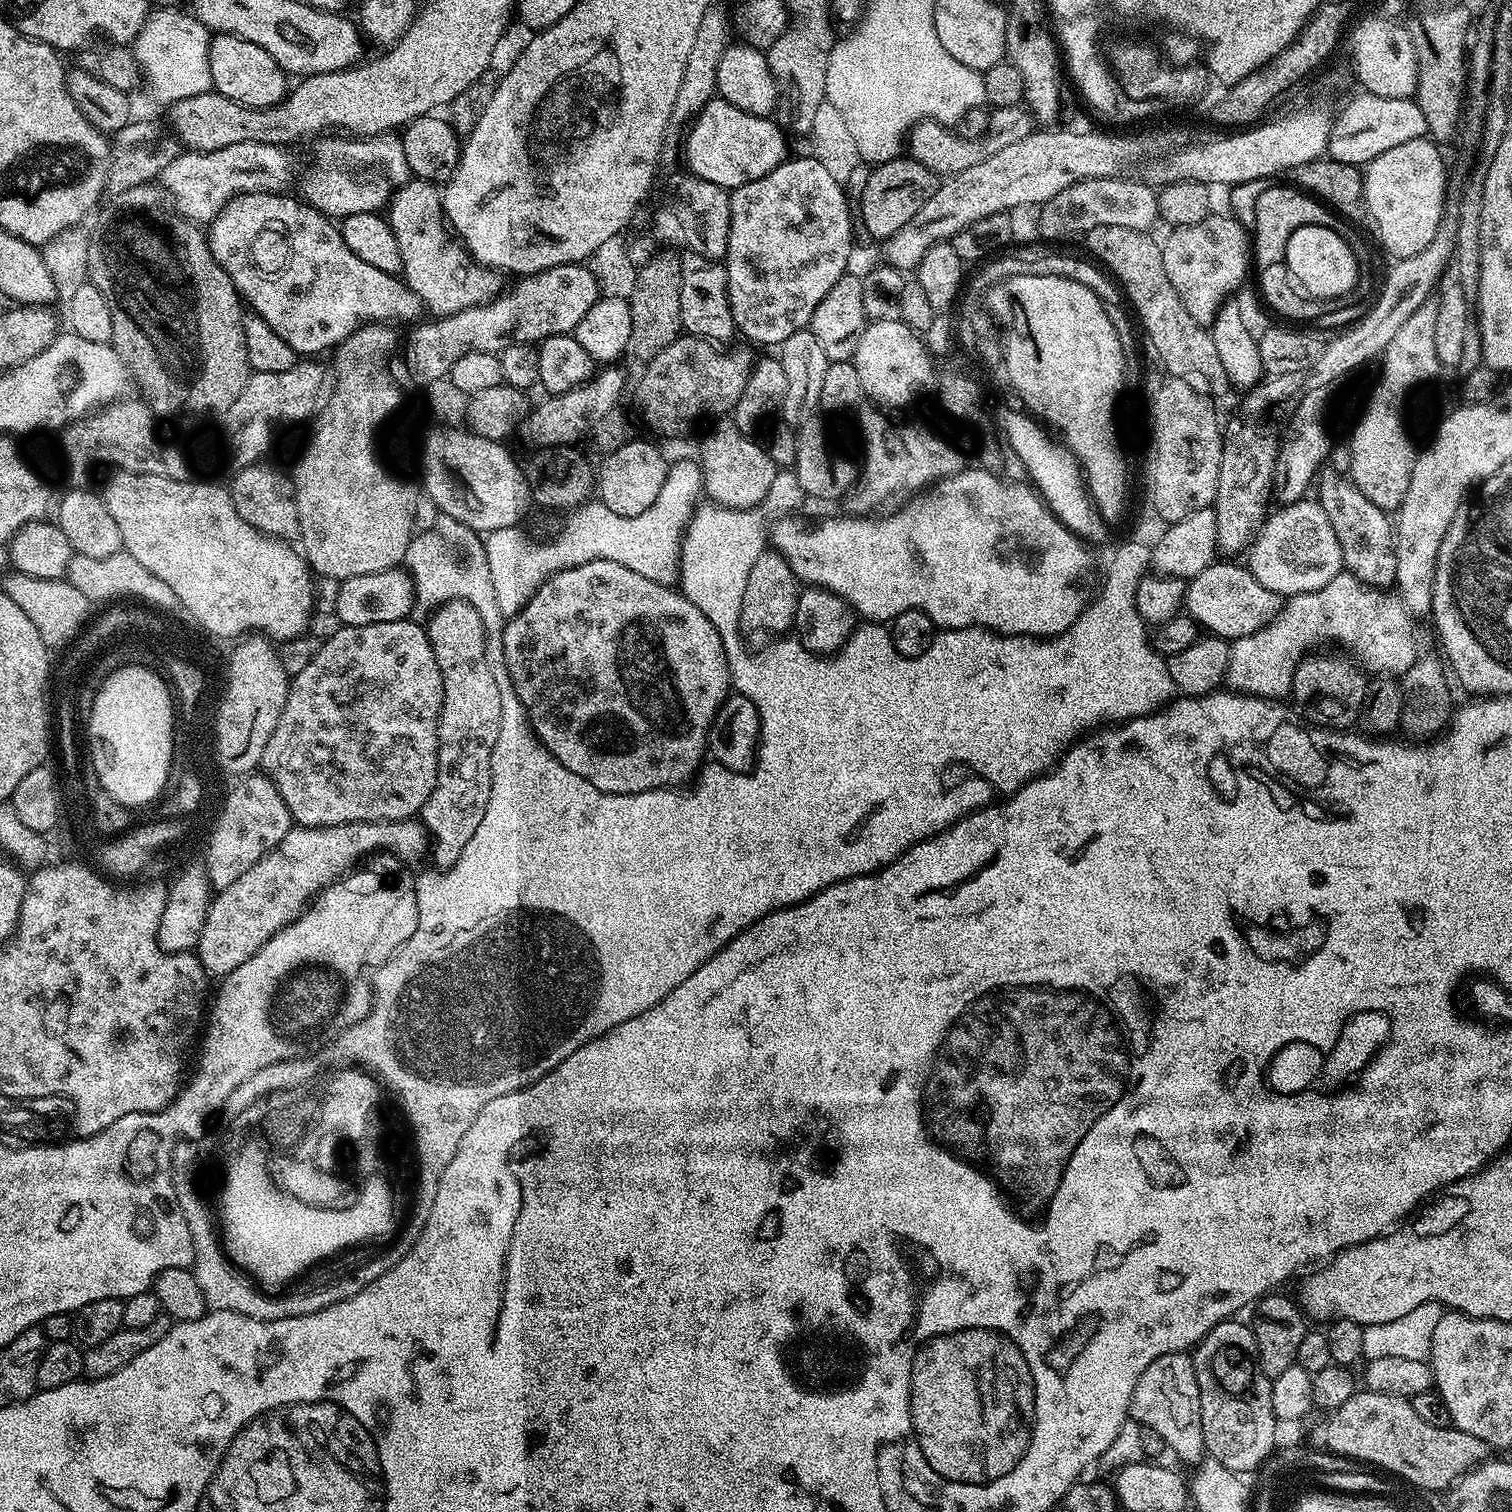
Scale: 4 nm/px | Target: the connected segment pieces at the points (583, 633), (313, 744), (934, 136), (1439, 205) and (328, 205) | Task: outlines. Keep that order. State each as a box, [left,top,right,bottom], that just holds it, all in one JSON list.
[[502,560,730,794],[264,619,442,828],[906,104,1034,174],[1363,138,1448,260],[299,134,410,218]]

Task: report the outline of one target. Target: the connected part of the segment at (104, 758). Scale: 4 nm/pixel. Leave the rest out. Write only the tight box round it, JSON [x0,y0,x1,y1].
[86,664,174,802]

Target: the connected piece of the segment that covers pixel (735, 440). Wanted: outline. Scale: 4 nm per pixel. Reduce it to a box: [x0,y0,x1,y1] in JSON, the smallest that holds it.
[698,418,777,508]

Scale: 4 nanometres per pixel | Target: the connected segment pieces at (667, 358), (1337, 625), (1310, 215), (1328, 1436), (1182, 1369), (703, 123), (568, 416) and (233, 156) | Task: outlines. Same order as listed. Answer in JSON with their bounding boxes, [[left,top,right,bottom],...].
[[636,334,754,436],[1226,570,1418,700],[1250,186,1372,268],[1322,1390,1490,1487],[1128,1352,1205,1466],[682,98,790,190],[518,366,624,449],[158,142,297,226]]

